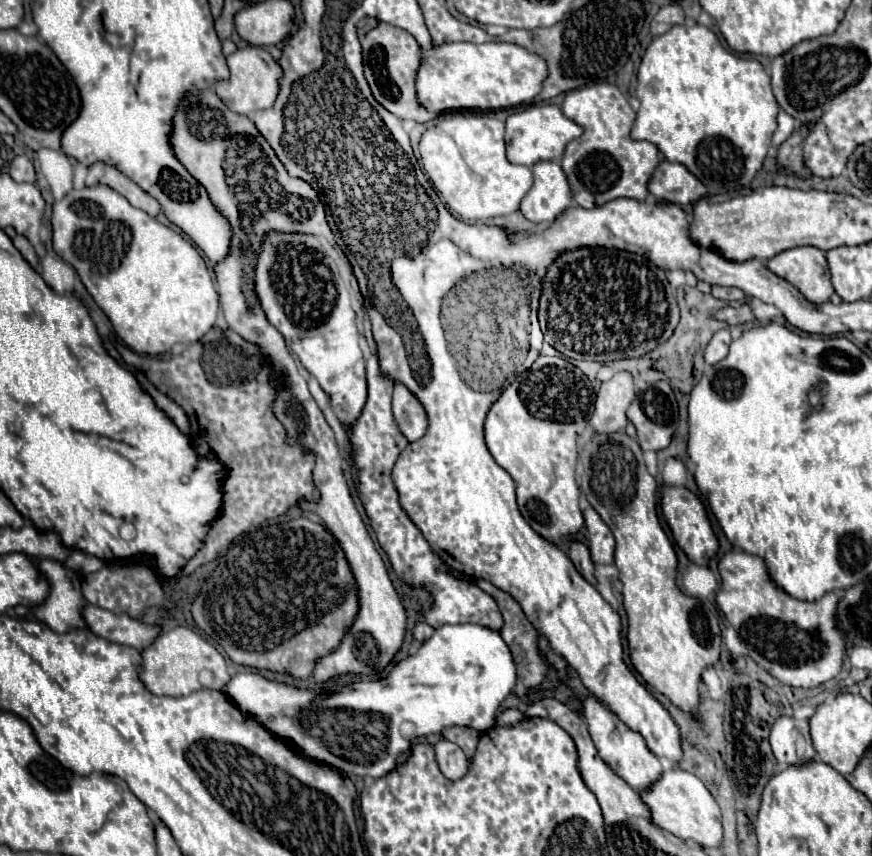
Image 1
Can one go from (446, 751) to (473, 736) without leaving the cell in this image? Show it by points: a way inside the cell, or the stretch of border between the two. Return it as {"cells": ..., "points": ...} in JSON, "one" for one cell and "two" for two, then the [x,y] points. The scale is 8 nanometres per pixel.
{"cells":"two","points":[[440,737],[453,742],[453,744],[457,744],[465,753],[467,760],[470,761]]}

